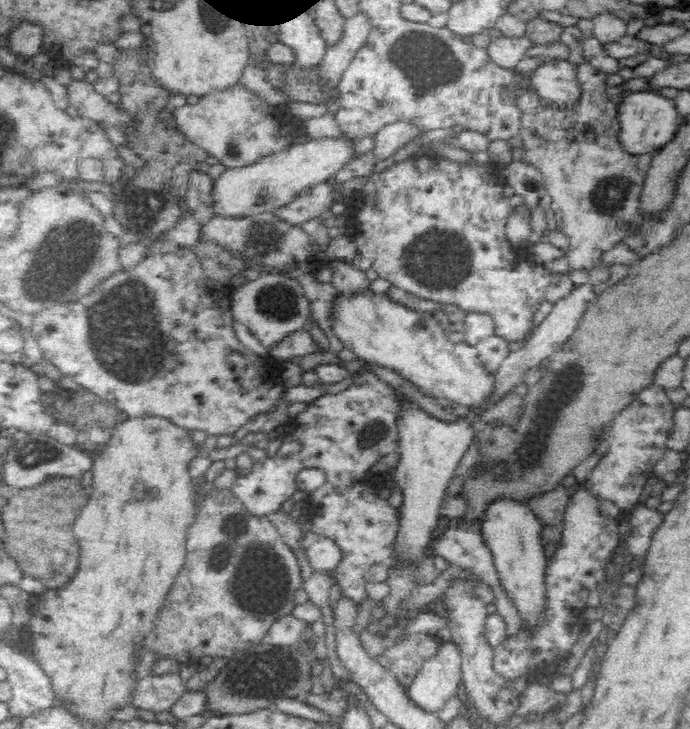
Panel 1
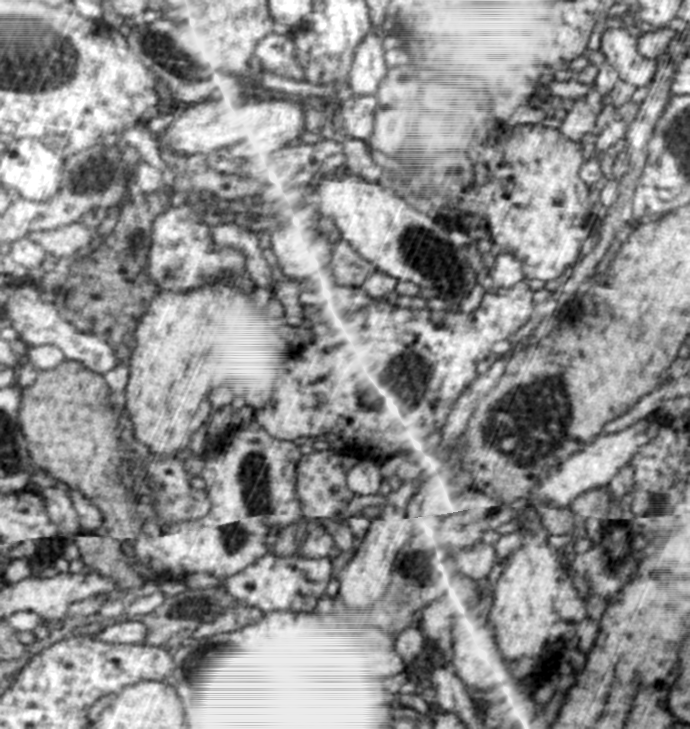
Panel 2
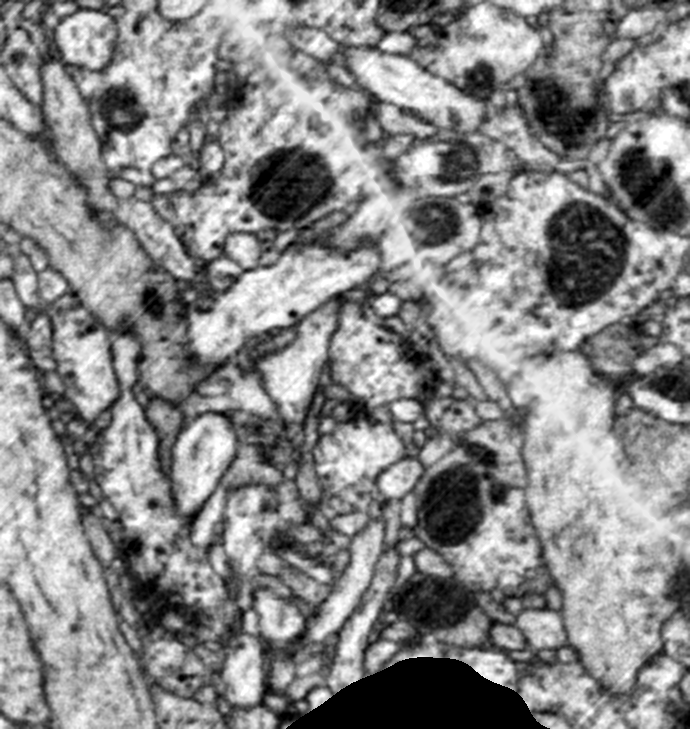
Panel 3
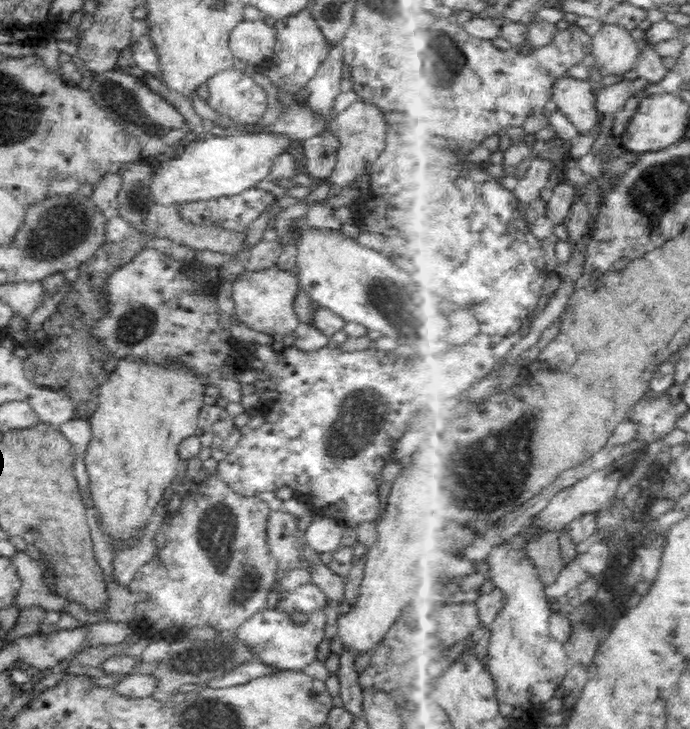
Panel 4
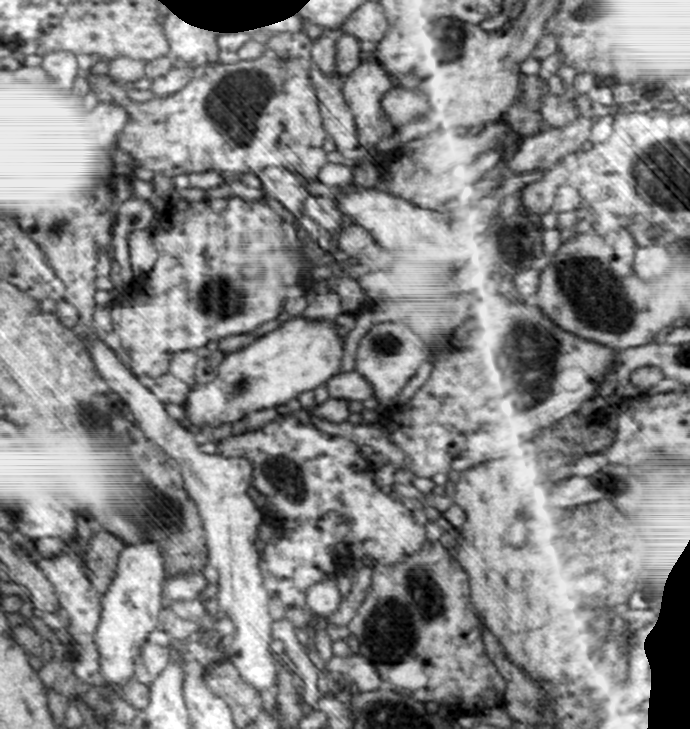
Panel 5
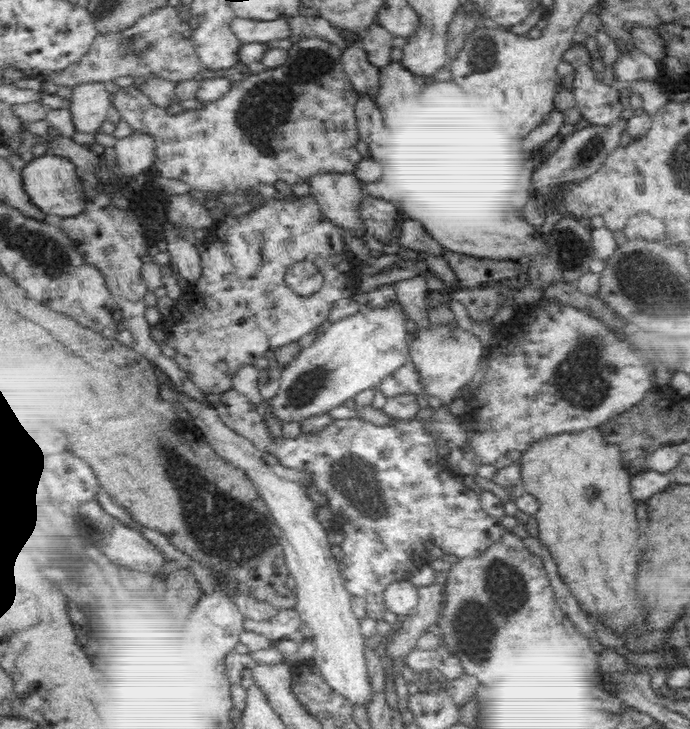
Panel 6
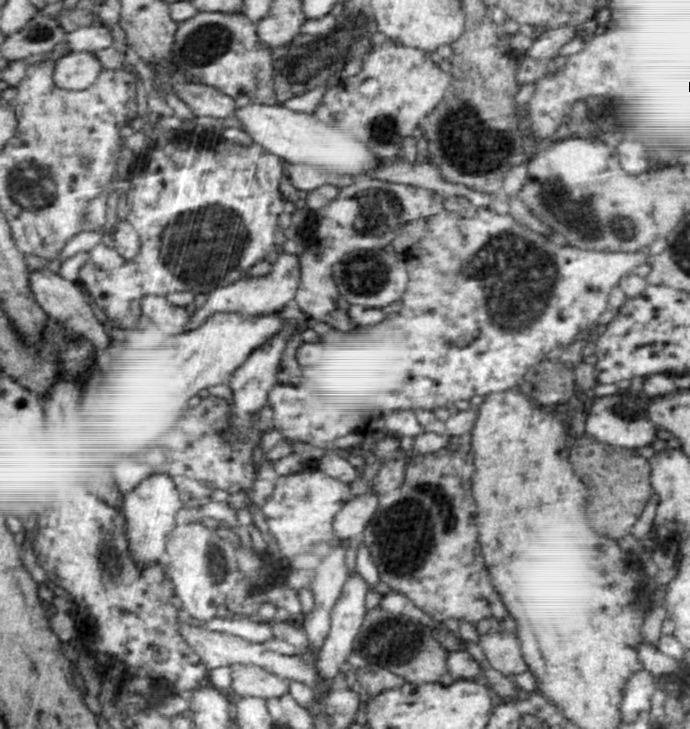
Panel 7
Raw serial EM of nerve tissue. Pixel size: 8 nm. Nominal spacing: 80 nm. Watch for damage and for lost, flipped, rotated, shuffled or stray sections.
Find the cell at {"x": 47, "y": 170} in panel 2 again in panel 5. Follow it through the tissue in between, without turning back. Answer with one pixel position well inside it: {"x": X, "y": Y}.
{"x": 652, "y": 262}

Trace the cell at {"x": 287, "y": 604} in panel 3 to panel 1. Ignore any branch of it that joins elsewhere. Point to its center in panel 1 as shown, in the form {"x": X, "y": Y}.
{"x": 437, "y": 679}

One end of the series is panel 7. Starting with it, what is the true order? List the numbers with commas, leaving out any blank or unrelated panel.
7, 3, 1, 5, 6, 4, 2

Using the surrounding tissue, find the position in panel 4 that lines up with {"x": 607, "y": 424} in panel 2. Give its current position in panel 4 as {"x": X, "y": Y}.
{"x": 562, "y": 479}

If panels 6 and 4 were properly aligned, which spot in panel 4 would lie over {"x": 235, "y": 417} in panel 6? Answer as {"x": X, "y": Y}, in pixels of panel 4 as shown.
{"x": 480, "y": 359}

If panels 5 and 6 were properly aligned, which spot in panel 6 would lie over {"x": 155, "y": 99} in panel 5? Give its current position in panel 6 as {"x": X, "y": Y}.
{"x": 187, "y": 116}

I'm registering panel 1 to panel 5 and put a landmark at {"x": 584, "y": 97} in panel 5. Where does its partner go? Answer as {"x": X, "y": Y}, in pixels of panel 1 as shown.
{"x": 77, "y": 67}

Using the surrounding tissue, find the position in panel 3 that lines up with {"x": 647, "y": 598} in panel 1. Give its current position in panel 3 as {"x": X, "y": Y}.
{"x": 63, "y": 515}

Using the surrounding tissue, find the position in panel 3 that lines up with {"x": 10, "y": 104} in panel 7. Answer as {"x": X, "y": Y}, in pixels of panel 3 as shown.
{"x": 115, "y": 21}

